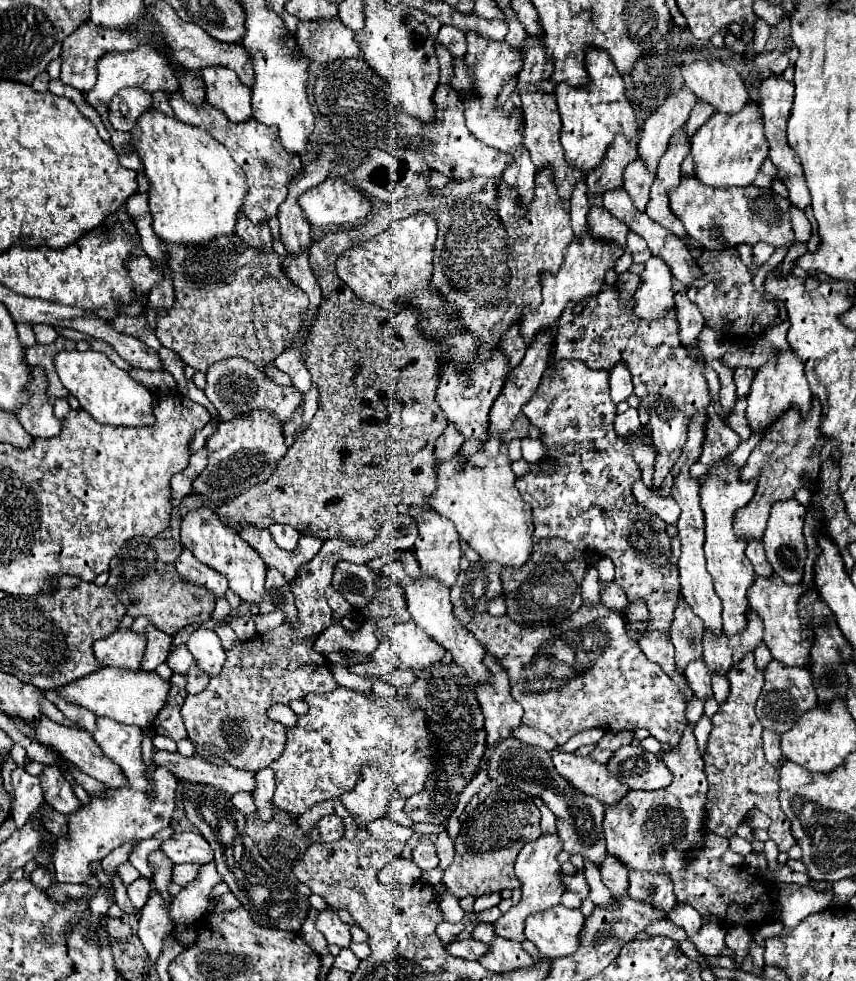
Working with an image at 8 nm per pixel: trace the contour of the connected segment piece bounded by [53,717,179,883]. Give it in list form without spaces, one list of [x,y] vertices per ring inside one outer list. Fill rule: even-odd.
[[[99,717],[99,729],[93,733],[103,753],[121,767],[127,785],[105,789],[101,797],[89,795],[91,801],[67,815],[67,831],[55,837],[55,871],[59,883],[85,883],[93,877],[91,863],[107,857],[115,847],[127,841],[153,839],[171,823],[175,811],[175,791],[179,779],[167,767],[147,767],[141,757],[141,729]]]

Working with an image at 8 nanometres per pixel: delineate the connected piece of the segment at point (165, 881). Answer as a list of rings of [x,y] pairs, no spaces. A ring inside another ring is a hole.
[[[153,851],[149,855],[149,867],[153,869],[153,883],[159,891],[159,895],[165,899],[165,901],[171,901],[171,895],[167,891],[169,883],[171,883],[171,871],[173,871],[173,863],[161,853],[161,851]]]

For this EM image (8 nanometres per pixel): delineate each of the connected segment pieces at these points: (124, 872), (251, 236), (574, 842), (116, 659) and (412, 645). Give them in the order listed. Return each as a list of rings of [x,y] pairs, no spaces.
[[[129,861],[117,867],[117,875],[119,875],[119,879],[123,881],[123,885],[125,885],[125,887],[127,887],[127,885],[131,885],[135,879],[139,879],[139,871],[137,871]]]
[[[241,215],[239,223],[237,223],[237,235],[253,249],[273,251],[273,235],[269,231],[269,225],[255,227],[245,215]]]
[[[511,737],[507,739],[507,743],[499,743],[499,747],[495,747],[489,765],[489,777],[499,785],[513,785],[521,791],[527,791],[529,795],[541,795],[545,805],[549,805],[549,809],[557,817],[557,835],[563,843],[563,851],[567,851],[569,855],[581,855],[585,861],[591,861],[595,865],[603,863],[607,855],[601,827],[605,807],[589,795],[579,795],[579,791],[573,791],[573,787],[555,771],[545,749],[523,745],[519,743],[519,739]]]
[[[115,631],[111,633],[107,639],[99,639],[93,643],[93,651],[95,651],[95,659],[103,665],[109,667],[121,667],[121,669],[129,669],[129,671],[141,671],[141,657],[143,657],[143,647],[145,647],[145,635],[135,635],[133,631]]]
[[[413,621],[397,625],[395,629],[391,629],[389,637],[401,665],[409,669],[427,669],[431,667],[431,663],[437,663],[445,655],[443,647],[427,639],[427,635],[423,635],[423,631],[419,631]]]

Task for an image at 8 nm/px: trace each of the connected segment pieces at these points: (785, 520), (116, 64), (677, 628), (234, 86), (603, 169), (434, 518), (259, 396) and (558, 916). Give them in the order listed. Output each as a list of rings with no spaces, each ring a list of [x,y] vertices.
[[[787,499],[787,501],[777,501],[771,507],[771,517],[763,535],[763,545],[767,559],[775,571],[787,585],[797,585],[803,577],[803,565],[807,559],[807,545],[803,537],[803,525],[805,525],[805,513],[807,509],[797,501],[797,499]]]
[[[141,45],[135,51],[111,51],[105,53],[99,61],[97,61],[97,83],[91,91],[85,93],[85,101],[103,117],[105,125],[111,129],[111,125],[107,123],[107,107],[111,97],[131,85],[141,85],[141,89],[155,93],[159,89],[163,91],[177,91],[179,85],[175,83],[175,75],[171,71],[171,67],[167,67],[167,59],[163,59],[163,55],[159,55],[159,51],[155,51],[155,47],[151,45]]]
[[[679,603],[675,609],[675,621],[669,632],[675,645],[675,663],[679,669],[687,669],[687,665],[695,659],[701,659],[703,653],[703,624],[701,619],[695,619],[691,611],[687,611],[687,603]]]
[[[205,67],[201,73],[207,85],[207,103],[221,109],[231,123],[251,119],[251,89],[245,87],[235,71],[227,67]]]
[[[615,139],[615,143],[611,143],[603,163],[587,175],[587,179],[585,179],[587,195],[599,197],[607,191],[619,189],[623,185],[623,169],[635,159],[637,159],[637,141]]]
[[[413,509],[411,517],[415,517],[419,523],[419,537],[415,541],[415,555],[421,565],[421,571],[427,577],[437,579],[441,585],[453,587],[453,583],[459,575],[459,559],[461,559],[461,545],[459,545],[459,535],[455,531],[455,525],[447,517],[441,517],[435,511],[421,511],[421,509],[415,511]]]
[[[227,359],[223,363],[215,363],[207,371],[207,399],[217,407],[221,421],[231,421],[241,415],[249,415],[251,411],[263,409],[275,415],[281,423],[287,423],[295,409],[301,403],[301,393],[295,387],[281,387],[269,377],[265,377],[257,367],[251,367],[245,359]]]
[[[563,905],[551,907],[547,911],[535,913],[527,917],[525,923],[525,937],[535,943],[535,947],[549,959],[557,959],[557,957],[565,957],[565,955],[573,955],[579,949],[579,937],[581,937],[581,929],[583,929],[585,917],[579,909],[567,909]]]

